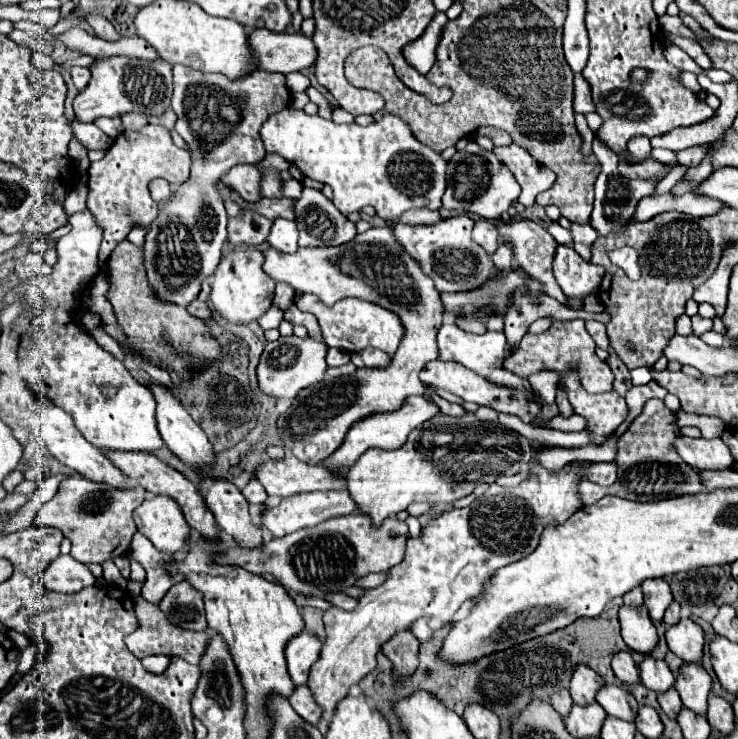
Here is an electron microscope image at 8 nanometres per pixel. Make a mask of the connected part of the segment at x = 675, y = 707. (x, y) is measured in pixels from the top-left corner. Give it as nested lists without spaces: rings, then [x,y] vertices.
[[[673,687],[669,691],[665,691],[665,693],[659,693],[659,705],[661,705],[663,713],[667,717],[671,717],[671,719],[675,719],[677,713],[681,711],[681,707],[683,707],[683,703],[679,699],[679,693]]]

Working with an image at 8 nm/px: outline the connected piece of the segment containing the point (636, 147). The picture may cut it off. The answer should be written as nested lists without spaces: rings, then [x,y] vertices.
[[[637,137],[637,139],[631,139],[627,143],[627,149],[637,157],[637,161],[643,161],[649,157],[649,151],[652,150],[652,147],[649,147],[649,139],[645,137]]]

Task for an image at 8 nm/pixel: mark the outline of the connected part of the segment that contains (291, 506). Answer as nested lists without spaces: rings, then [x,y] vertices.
[[[343,489],[343,491],[313,491],[313,493],[301,493],[301,495],[285,497],[275,507],[267,507],[261,513],[261,523],[265,529],[269,529],[269,533],[273,537],[283,537],[287,533],[293,533],[293,531],[299,531],[305,527],[315,527],[317,523],[321,523],[325,519],[349,515],[353,511],[357,511],[357,503],[353,503],[347,489]]]

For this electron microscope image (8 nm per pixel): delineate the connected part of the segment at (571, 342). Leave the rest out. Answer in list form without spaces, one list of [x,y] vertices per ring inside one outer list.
[[[581,319],[553,321],[553,325],[541,335],[527,333],[525,339],[521,339],[519,349],[509,359],[505,359],[505,369],[513,371],[519,377],[529,377],[539,371],[555,371],[559,375],[565,375],[565,371],[575,369],[579,373],[579,377],[583,379],[585,389],[591,393],[609,391],[613,385],[613,373],[611,373],[609,365],[595,355],[593,337],[587,333],[585,323]]]

